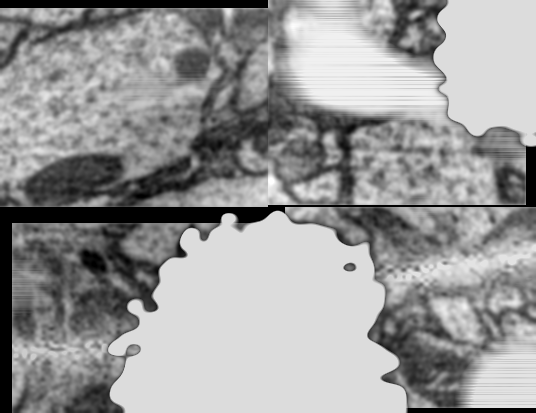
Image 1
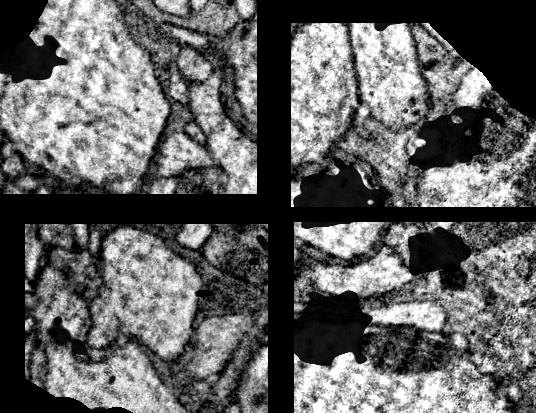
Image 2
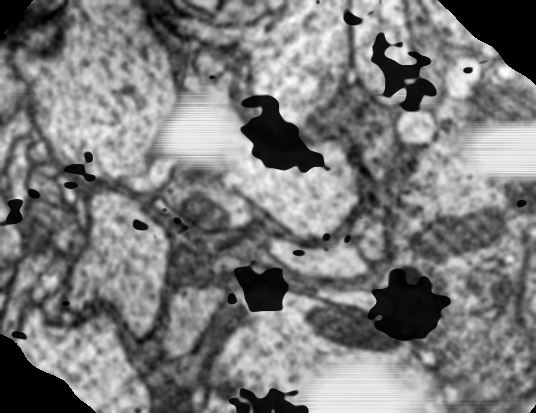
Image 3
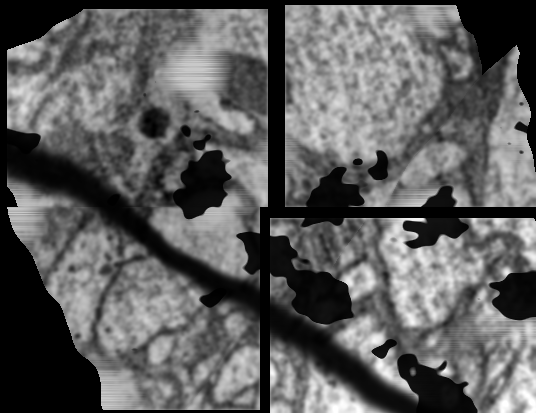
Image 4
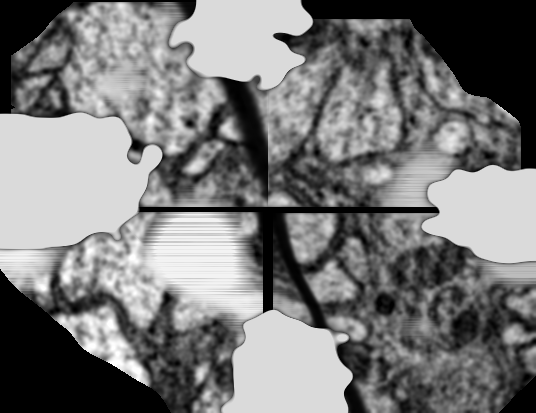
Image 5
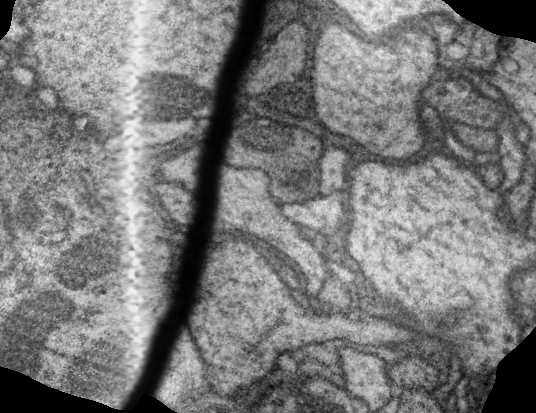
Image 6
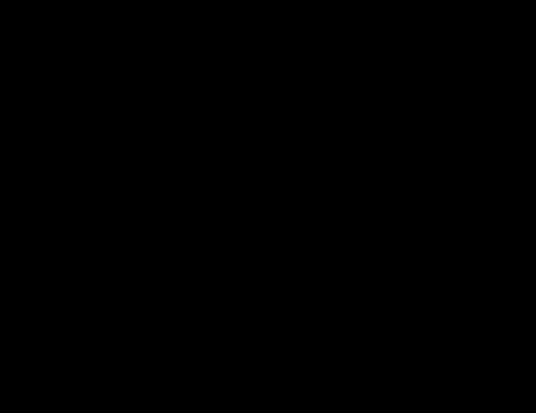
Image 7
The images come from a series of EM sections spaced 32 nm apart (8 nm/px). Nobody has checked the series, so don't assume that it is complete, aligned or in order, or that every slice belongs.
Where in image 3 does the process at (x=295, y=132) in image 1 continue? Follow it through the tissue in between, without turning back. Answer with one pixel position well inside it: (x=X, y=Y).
(x=198, y=196)

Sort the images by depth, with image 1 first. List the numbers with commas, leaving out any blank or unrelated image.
1, 5, 6, 3, 2, 4

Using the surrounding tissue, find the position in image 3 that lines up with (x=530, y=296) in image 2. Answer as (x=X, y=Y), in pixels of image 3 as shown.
(x=480, y=307)

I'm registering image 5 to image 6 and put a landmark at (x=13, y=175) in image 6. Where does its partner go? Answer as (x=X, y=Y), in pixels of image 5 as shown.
(x=464, y=365)

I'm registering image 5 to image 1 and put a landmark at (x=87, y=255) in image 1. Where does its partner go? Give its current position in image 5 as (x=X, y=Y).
(x=384, y=311)

